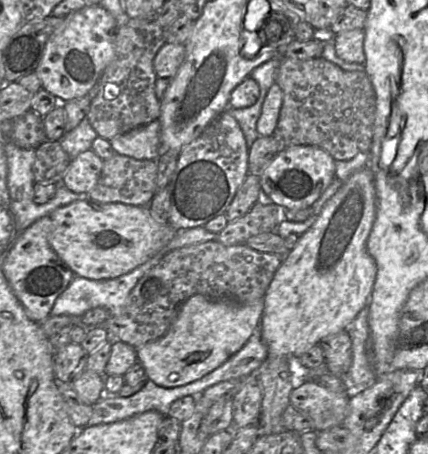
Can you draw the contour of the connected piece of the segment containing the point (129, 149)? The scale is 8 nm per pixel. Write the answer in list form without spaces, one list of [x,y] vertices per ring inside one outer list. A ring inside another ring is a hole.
[[[155,120],[110,140],[117,154],[138,160],[156,160],[161,154],[161,126]]]

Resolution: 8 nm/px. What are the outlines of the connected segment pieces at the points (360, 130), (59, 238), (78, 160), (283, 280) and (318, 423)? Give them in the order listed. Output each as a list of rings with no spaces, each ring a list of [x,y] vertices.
[[[317,57],[307,60],[300,60],[294,58],[278,58],[280,59],[280,65],[277,70],[275,83],[279,85],[283,92],[282,106],[280,110],[280,115],[278,123],[274,133],[272,134],[279,143],[279,151],[293,145],[312,145],[320,147],[327,151],[334,160],[350,160],[355,155],[361,152],[370,152],[372,142],[373,142],[373,129],[376,113],[376,94],[369,76],[366,71],[345,71],[335,65],[334,63],[324,59],[323,57]]]
[[[77,200],[56,208],[49,216],[52,220],[48,235],[51,248],[74,275],[92,280],[112,279],[132,271],[163,249],[177,232],[170,223],[157,221],[151,214],[149,206],[134,206],[118,202]]]
[[[86,150],[70,162],[61,184],[75,193],[88,193],[98,182],[103,160],[92,150]]]
[[[366,166],[342,182],[337,192],[325,202],[314,224],[300,235],[297,245],[276,271],[264,296],[260,321],[262,340],[267,346],[269,357],[299,358],[323,338],[348,329],[360,310],[369,304],[377,268],[367,251],[366,242],[375,217],[374,175]]]
[[[314,381],[293,388],[289,396],[290,405],[309,414],[315,432],[342,426],[348,401],[347,392],[334,392]]]

